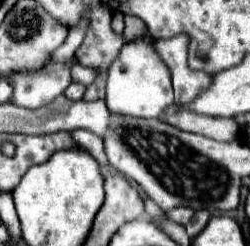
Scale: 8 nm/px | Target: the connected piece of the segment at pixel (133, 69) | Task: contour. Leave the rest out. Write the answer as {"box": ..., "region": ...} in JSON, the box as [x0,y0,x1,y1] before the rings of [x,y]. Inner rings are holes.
{"box":[106,39,174,119],"region":[[[140,39],[132,43],[124,43],[118,59],[108,69],[108,85],[106,85],[106,105],[114,115],[142,117],[154,119],[164,113],[166,107],[174,103],[170,71],[158,59],[152,41]]]}

